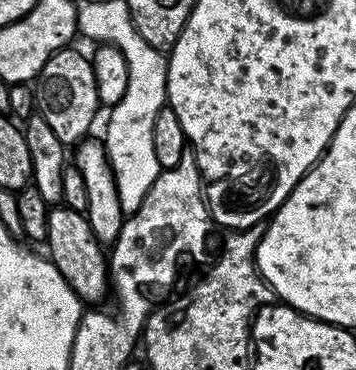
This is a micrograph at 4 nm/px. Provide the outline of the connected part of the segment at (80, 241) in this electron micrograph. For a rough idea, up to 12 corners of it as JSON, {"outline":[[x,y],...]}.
{"outline":[[50,207],[48,259],[82,301],[111,272],[85,212]]}

